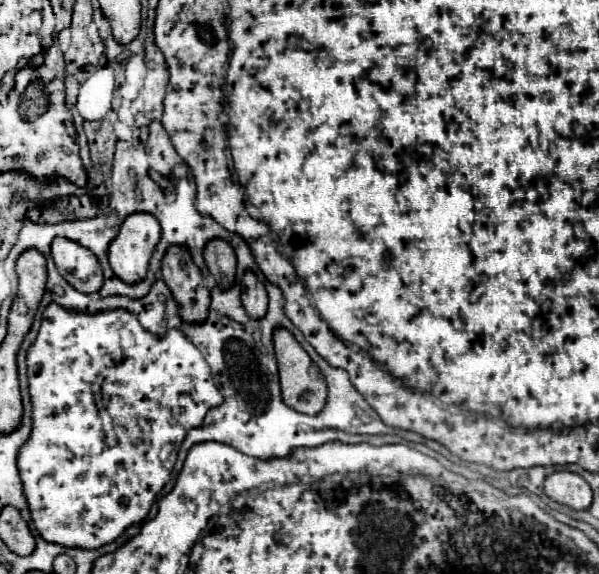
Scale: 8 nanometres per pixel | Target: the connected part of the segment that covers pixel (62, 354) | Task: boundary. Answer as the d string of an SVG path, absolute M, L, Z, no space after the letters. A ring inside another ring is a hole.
M50 304L44 310L38 338L30 346L26 360L28 360L28 380L30 380L30 396L32 396L32 426L34 428L32 428L28 442L22 446L22 450L18 454L18 470L20 470L22 484L24 484L24 494L26 494L26 500L30 506L32 522L46 542L54 542L54 544L62 544L62 546L76 546L76 548L100 548L104 544L110 544L116 538L120 538L128 526L140 524L148 516L148 510L150 510L154 498L164 488L164 484L170 480L170 472L176 462L178 448L184 442L188 430L202 426L206 412L220 404L218 400L222 398L222 394L218 392L218 388L212 380L212 374L210 374L210 368L208 368L204 356L192 342L186 340L186 336L180 330L168 330L164 338L156 338L140 326L138 318L132 312L126 312L126 310L100 312L100 314L90 316L90 314L68 312L58 304ZM98 376L104 376L104 406L110 412L110 416L114 416L118 444L112 448L108 448L102 442L102 426L100 426L100 416L98 416L98 408L96 408L96 400L94 400L94 392L92 392L92 382Z

